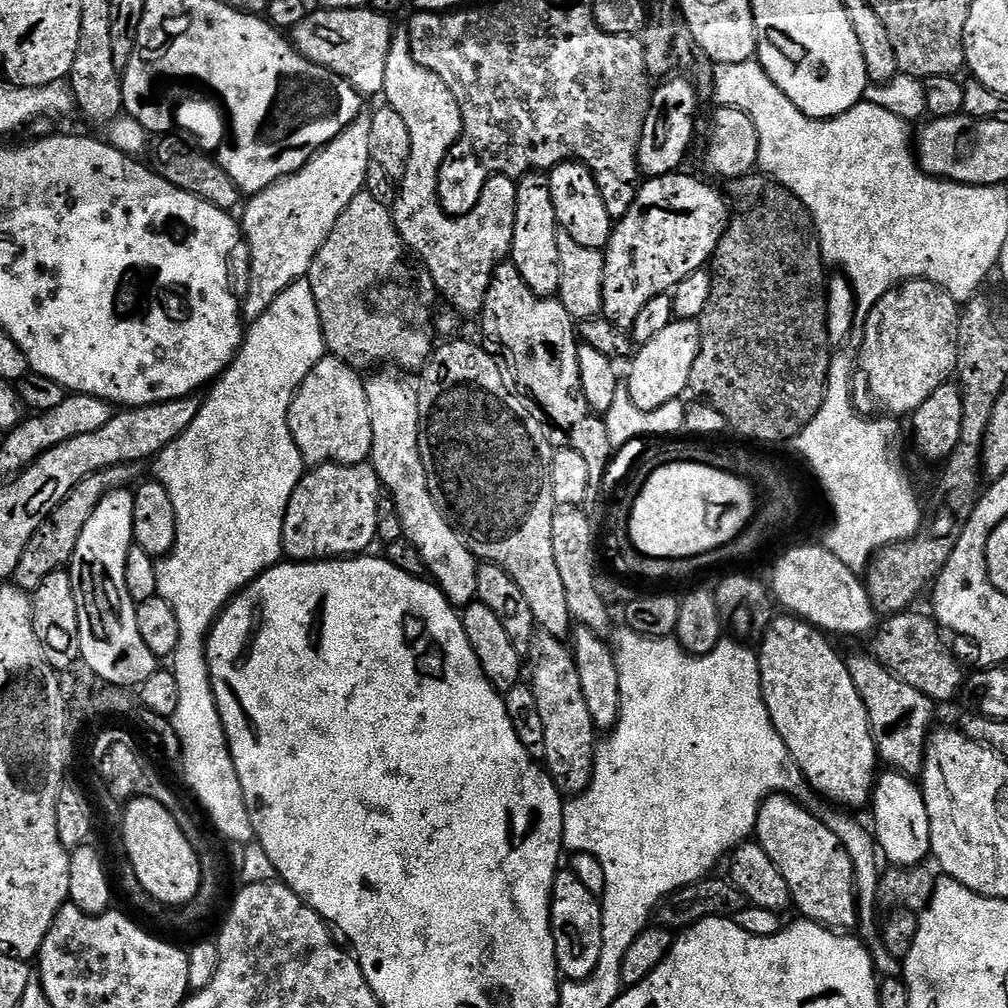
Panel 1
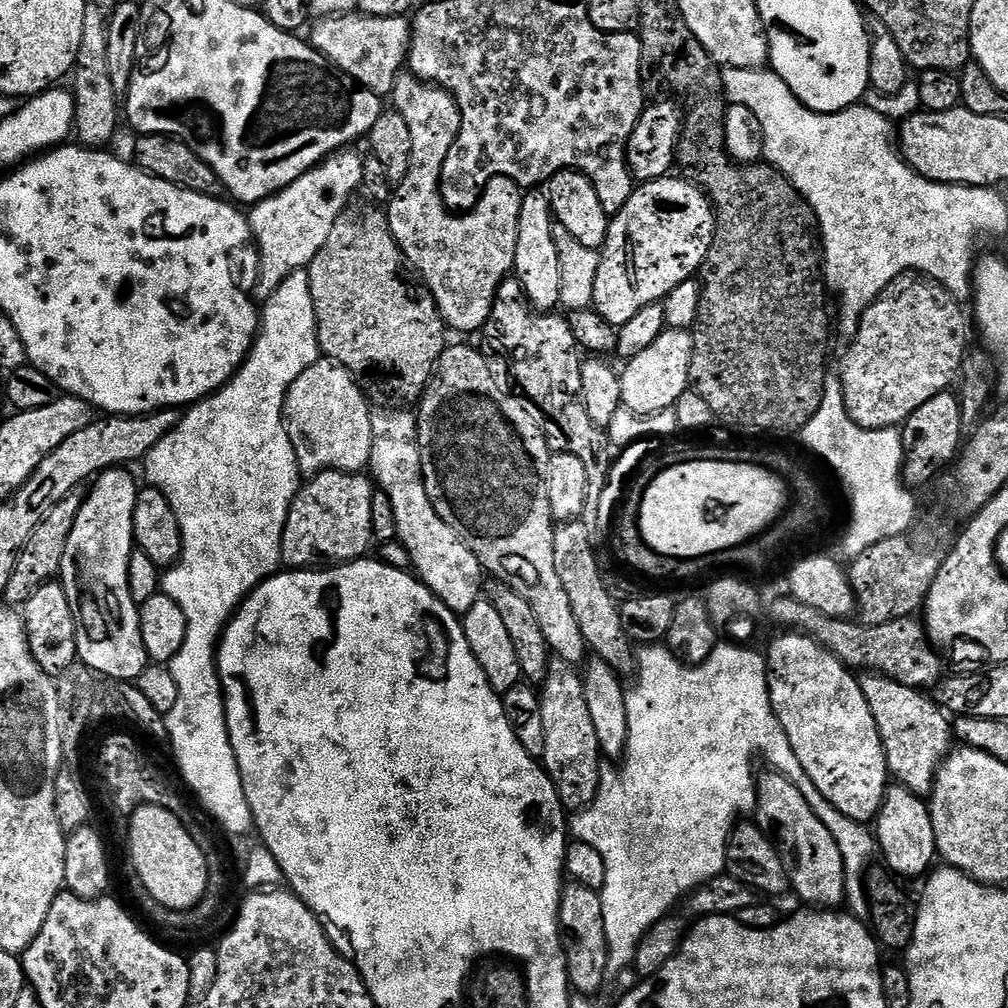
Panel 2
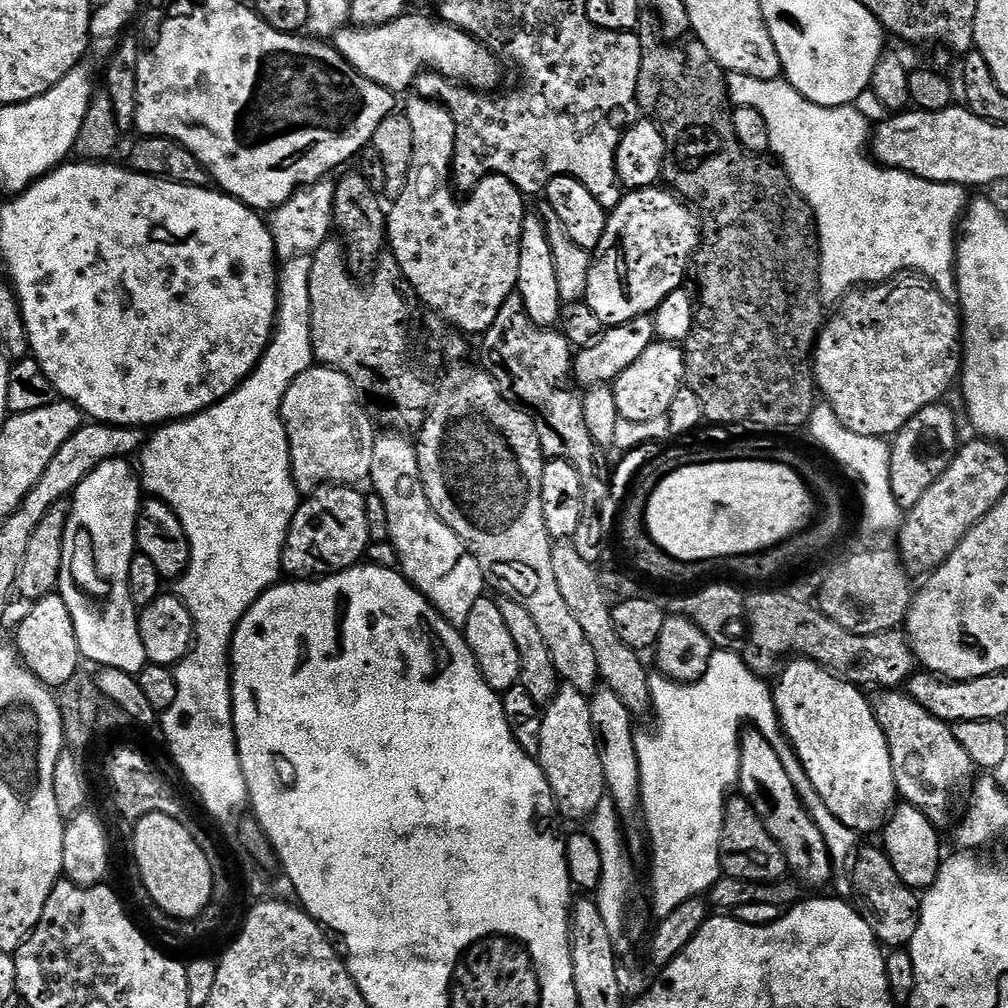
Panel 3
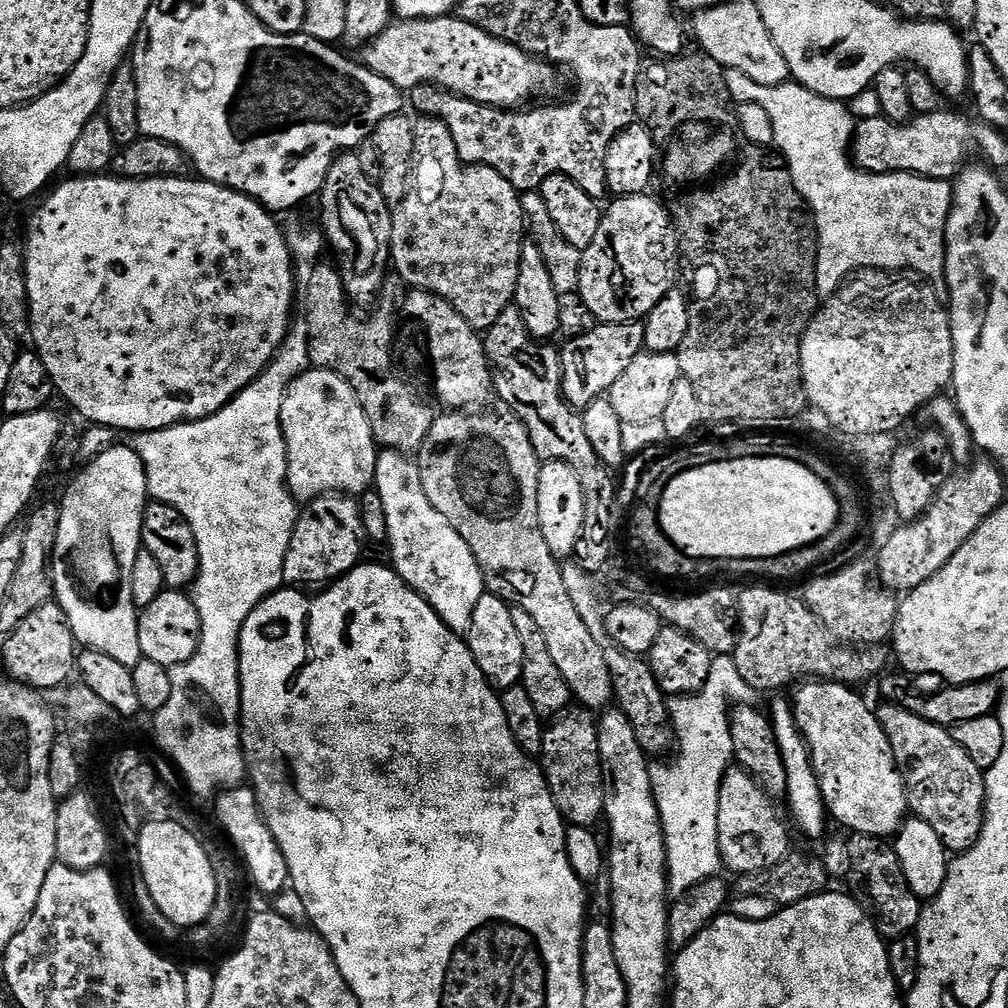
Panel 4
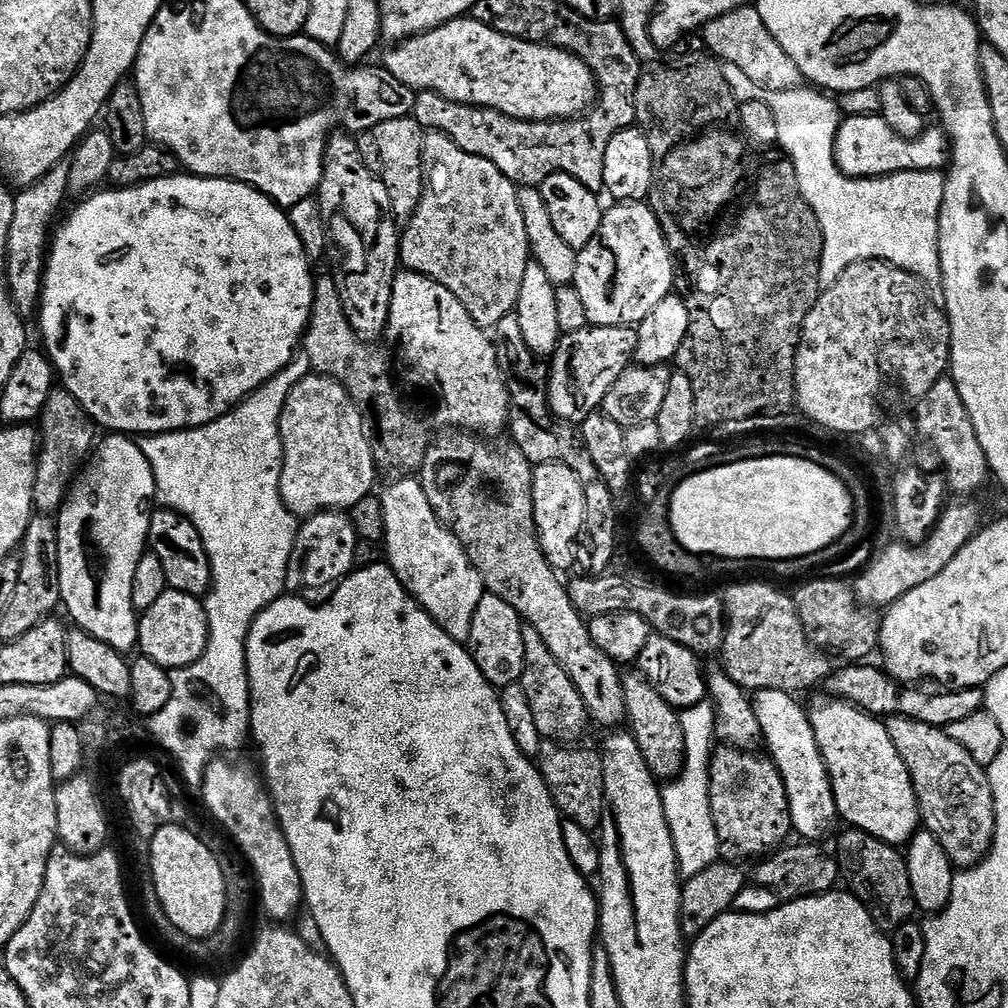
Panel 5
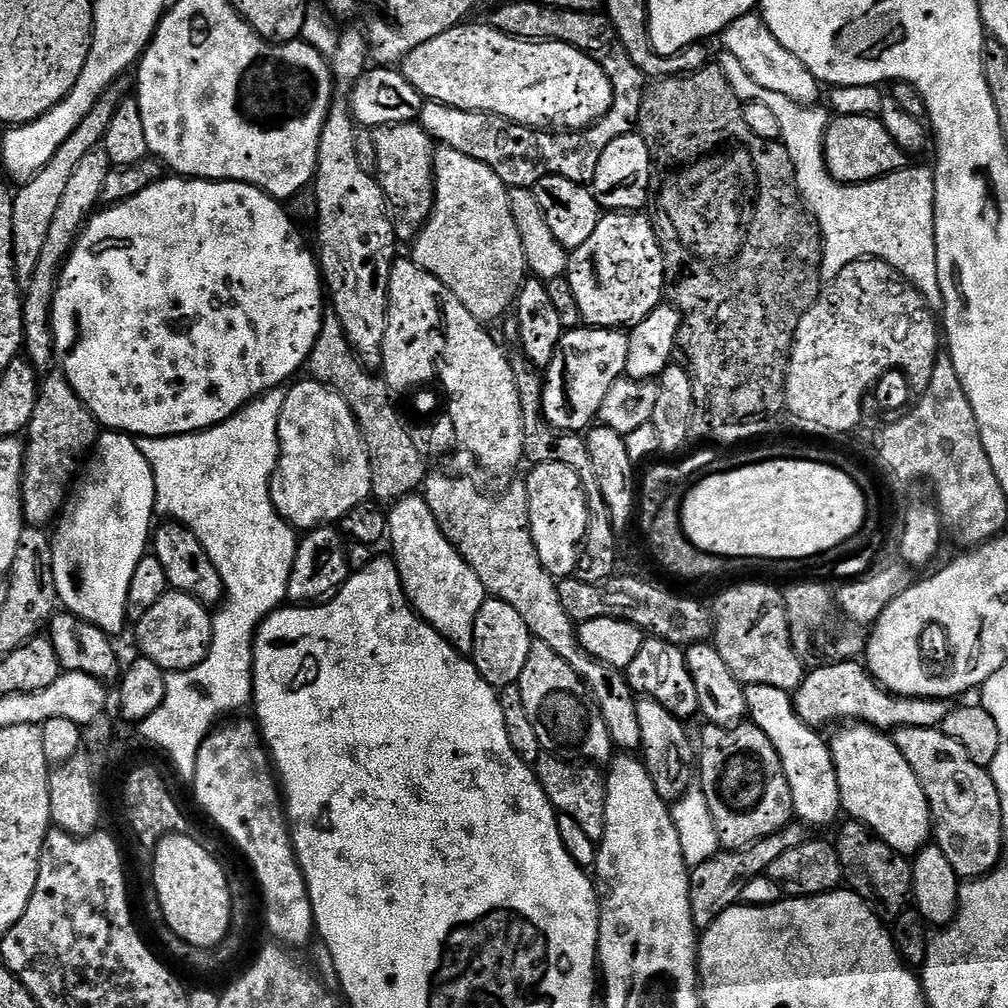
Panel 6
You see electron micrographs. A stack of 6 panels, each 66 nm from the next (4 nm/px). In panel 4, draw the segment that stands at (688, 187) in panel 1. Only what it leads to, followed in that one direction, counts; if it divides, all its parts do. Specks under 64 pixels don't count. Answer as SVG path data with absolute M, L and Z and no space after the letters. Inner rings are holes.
M648 195L622 196L613 199L611 201L613 204L606 208L606 211L600 217L600 229L594 238L594 242L590 242L590 246L583 249L580 258L580 287L578 291L582 302L586 302L586 306L590 306L590 314L594 314L597 321L601 324L630 324L643 321L648 313L654 310L654 306L658 306L661 298L668 292L673 291L675 284L672 283L676 280L676 260L678 264L678 232L674 227L674 220L670 215L669 209L661 201L660 205L654 197Z

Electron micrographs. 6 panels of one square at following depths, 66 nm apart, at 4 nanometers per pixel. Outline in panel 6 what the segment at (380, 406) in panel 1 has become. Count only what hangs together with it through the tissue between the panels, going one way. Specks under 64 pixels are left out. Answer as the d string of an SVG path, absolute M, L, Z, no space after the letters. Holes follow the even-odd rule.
M423 495L404 496L388 512L388 535L396 569L411 604L431 628L438 630L461 654L472 651L474 622L486 593L478 574L460 557L460 551L444 537Z

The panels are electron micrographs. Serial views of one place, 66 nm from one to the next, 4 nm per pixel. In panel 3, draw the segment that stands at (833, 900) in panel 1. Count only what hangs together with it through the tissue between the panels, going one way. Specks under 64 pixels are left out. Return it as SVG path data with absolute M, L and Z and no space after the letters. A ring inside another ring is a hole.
M745 727L740 734L739 791L751 801L762 818L766 830L782 850L788 871L801 885L820 888L832 880L832 856L828 852L828 838L818 830L814 818L801 802L792 776L786 774L778 750L758 729Z

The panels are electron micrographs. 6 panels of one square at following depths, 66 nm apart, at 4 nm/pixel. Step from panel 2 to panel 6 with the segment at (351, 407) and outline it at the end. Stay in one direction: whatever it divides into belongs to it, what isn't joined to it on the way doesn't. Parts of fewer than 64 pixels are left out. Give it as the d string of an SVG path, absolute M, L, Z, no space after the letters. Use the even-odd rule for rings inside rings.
M304 378L301 384L295 384L296 383L293 383L291 387L285 391L282 414L278 418L280 456L276 459L276 473L272 476L272 501L278 510L278 514L287 524L292 525L292 527L297 530L311 530L321 526L332 526L337 522L343 521L347 512L354 510L354 506L358 506L358 502L369 499L369 497L372 496L372 475L370 474L370 458L368 457L368 451L366 450L364 439L360 433L360 427L354 418L354 414L350 410L350 406L346 406L344 399L340 397L333 388L328 388L325 384L320 384L317 380Z

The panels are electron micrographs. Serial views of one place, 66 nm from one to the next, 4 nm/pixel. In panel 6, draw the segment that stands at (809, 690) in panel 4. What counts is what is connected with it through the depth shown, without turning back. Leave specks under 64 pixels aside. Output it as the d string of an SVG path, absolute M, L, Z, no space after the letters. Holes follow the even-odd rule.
M853 723L851 726L844 726L839 729L840 733L830 740L834 766L837 770L838 790L841 792L841 806L845 813L849 812L851 819L857 824L865 824L875 836L882 838L882 842L886 842L886 846L890 846L898 854L909 858L915 857L917 852L921 852L924 848L929 847L930 841L934 836L932 826L932 811L928 805L926 794L922 790L922 786L918 782L918 774L914 774L914 770L910 770L910 762L906 762L906 758L902 754L902 750L898 750L895 739L891 735L885 734L878 728L870 728L867 724Z

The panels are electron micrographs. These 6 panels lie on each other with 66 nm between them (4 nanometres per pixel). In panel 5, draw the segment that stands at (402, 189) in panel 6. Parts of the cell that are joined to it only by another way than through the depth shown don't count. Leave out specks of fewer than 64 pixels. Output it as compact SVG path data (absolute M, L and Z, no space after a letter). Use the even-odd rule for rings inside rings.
M403 116L390 122L382 122L372 129L372 134L378 142L382 158L382 170L379 174L386 186L386 194L390 198L390 212L397 221L407 222L414 214L420 201L420 195L426 187L426 165L424 163L424 137L426 130L412 119Z

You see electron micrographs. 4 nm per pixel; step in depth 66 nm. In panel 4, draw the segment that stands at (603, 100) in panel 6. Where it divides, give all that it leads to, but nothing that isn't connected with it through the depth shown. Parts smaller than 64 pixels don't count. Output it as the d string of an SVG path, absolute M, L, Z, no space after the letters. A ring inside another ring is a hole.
M449 14L433 20L400 20L394 22L363 49L363 63L377 72L386 82L394 82L401 90L421 86L444 88L454 96L472 100L481 106L516 110L527 105L535 96L548 96L556 88L557 69L553 65L521 50L516 44L486 34L478 26L461 20L459 15Z

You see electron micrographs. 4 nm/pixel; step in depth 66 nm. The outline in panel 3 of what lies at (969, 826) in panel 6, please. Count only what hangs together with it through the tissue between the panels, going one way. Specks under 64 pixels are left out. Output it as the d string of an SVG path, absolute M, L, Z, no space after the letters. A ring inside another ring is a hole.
M880 690L875 694L877 696L873 695L870 700L872 713L878 726L882 726L882 734L886 734L899 799L925 812L933 824L943 826L956 791L973 779L974 765L970 754L962 750L952 733L952 725L922 710L918 702L909 698L907 691Z

